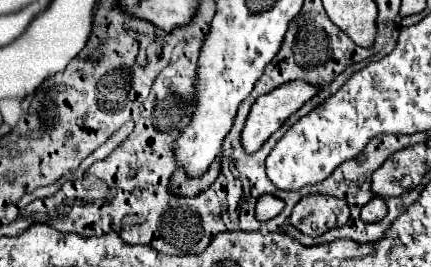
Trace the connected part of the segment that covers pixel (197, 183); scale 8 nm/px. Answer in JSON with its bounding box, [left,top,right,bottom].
[171,156,221,196]

